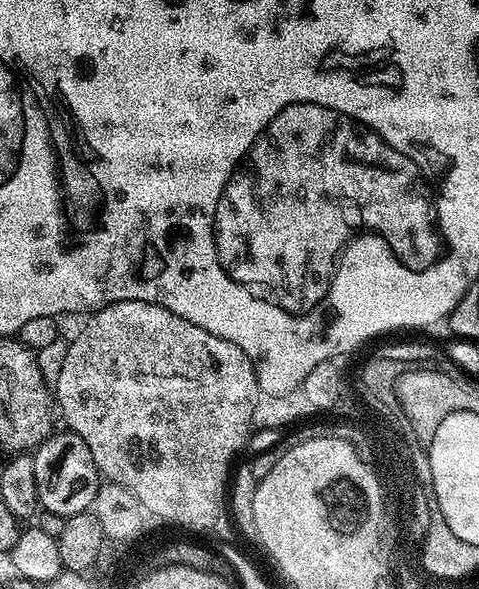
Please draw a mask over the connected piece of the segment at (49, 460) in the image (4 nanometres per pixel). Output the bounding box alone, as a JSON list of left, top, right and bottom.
[33,432,100,519]

